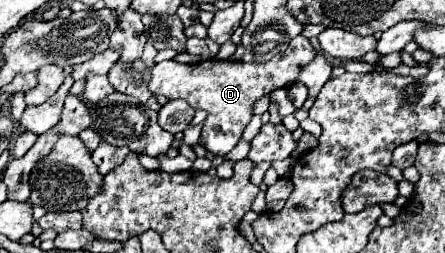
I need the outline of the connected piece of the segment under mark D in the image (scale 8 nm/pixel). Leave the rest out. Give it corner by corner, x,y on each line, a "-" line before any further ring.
303,35
291,39
289,47
281,53
277,53
273,59
265,63
243,63
243,61
219,61
209,59
195,65
183,65
177,61
163,61
153,67
153,77
149,83
149,89
153,95
165,95
169,99
185,99
193,109
207,111
207,119
203,125
201,139
205,143
205,149
213,155
227,155
237,141
241,139
241,133
245,125
253,117
253,103
269,95
271,91
279,87
287,87
297,81
299,71
313,61
317,51
305,39

